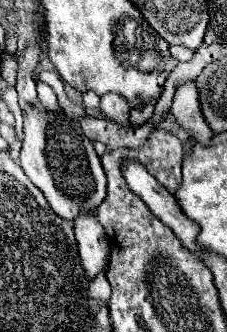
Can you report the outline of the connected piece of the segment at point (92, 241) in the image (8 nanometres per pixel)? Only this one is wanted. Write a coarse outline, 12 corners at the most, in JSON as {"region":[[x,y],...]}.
{"region":[[91,213],[73,221],[89,279],[109,263],[103,225]]}

